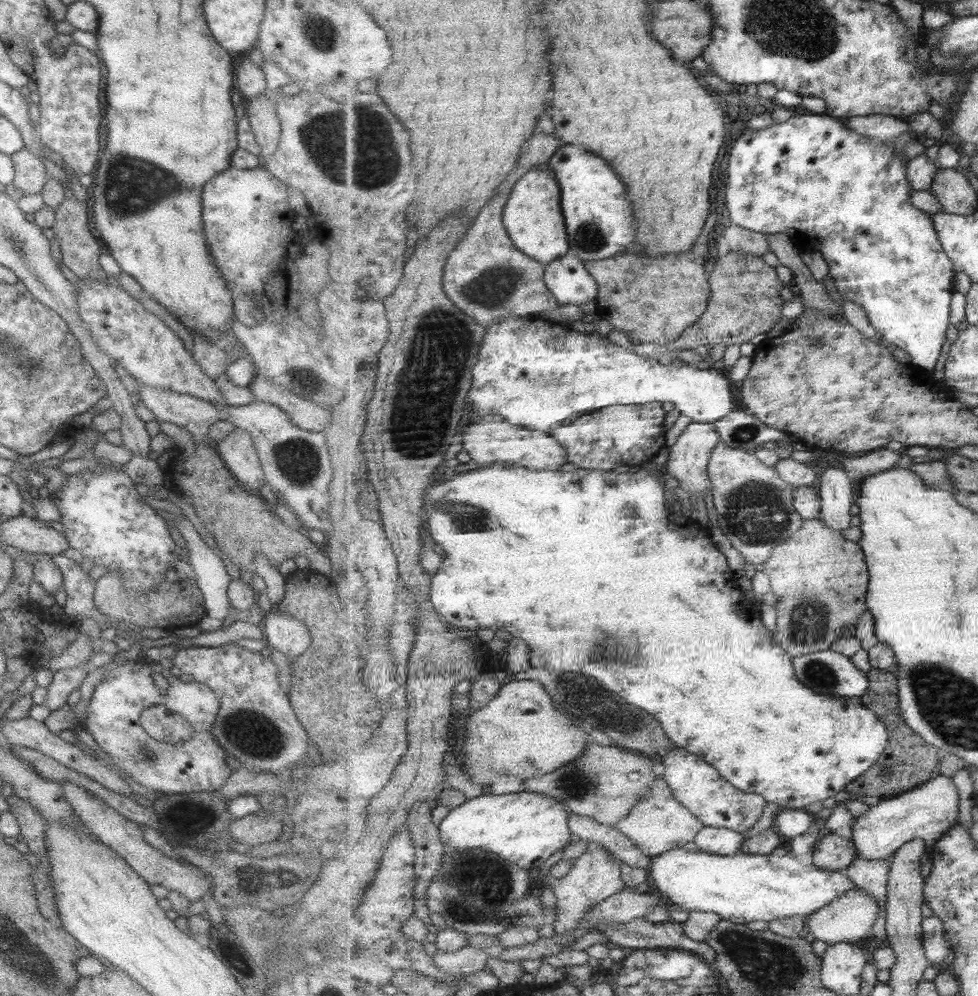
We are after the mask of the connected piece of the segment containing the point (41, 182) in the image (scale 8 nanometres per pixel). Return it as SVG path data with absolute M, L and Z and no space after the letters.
M28 148L11 154L15 168L13 183L25 194L38 194L44 189L49 175L46 164L38 156L32 154Z

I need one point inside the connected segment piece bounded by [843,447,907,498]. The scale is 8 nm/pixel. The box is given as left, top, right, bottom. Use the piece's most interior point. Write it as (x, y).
(859, 468)

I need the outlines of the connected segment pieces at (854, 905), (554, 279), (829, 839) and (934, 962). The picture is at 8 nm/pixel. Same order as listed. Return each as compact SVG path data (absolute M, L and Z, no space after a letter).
M854 890L848 894L839 896L832 904L828 904L810 916L807 922L807 930L810 930L814 938L826 940L830 945L840 942L864 942L872 937L874 924L878 920L880 906L872 894L866 890Z
M573 254L548 265L545 281L562 305L586 306L597 302L600 296L596 277L588 270L586 262Z
M829 834L814 852L814 863L830 871L843 871L858 859L858 847L853 839Z
M935 914L925 918L925 941L924 947L927 951L928 959L931 966L944 970L947 967L946 960L951 958L951 946L946 941L947 930L946 924L942 922L942 918Z

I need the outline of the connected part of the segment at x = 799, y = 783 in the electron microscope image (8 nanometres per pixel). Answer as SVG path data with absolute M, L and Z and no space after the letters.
M492 464L492 466L488 466L488 468L471 466L469 471L457 471L456 476L454 476L452 480L445 480L441 477L441 480L437 480L428 488L428 492L426 492L426 512L428 518L427 527L431 532L431 536L446 552L446 558L444 558L444 564L440 572L433 578L432 598L436 610L446 622L454 628L475 631L482 630L482 628L489 628L498 635L504 634L506 636L515 636L523 639L533 651L531 655L531 667L534 669L542 668L558 671L560 673L583 673L584 675L594 676L598 678L598 680L602 680L604 686L608 686L610 690L621 695L627 702L650 712L657 721L660 721L662 725L664 725L664 729L666 729L669 738L675 742L678 747L688 749L690 753L696 754L698 757L709 761L710 764L718 768L722 776L725 776L732 784L737 785L738 788L748 793L758 793L759 795L765 796L766 800L769 800L770 803L780 804L783 808L807 810L810 804L816 804L816 802L822 803L824 800L828 800L828 798L840 794L842 790L846 791L846 787L852 784L854 780L858 780L859 776L868 772L870 768L881 759L881 756L885 755L886 750L890 747L890 730L886 728L886 724L878 717L878 714L873 712L872 709L867 708L860 699L825 696L818 691L814 691L812 688L806 687L806 684L798 679L798 674L794 666L795 656L792 656L786 648L782 647L782 644L778 643L778 639L775 636L776 632L770 631L770 628L766 627L764 620L762 620L761 606L755 605L751 599L747 598L746 593L742 592L740 587L738 587L736 571L730 568L730 562L728 562L726 554L724 554L724 552L716 546L714 540L712 540L712 530L693 520L688 522L678 520L668 508L668 497L666 496L664 483L646 469L640 469L640 471L635 474L631 474L630 472L620 474L620 472L616 471L592 469L581 469L579 472L565 472L564 470L538 471L518 464Z

